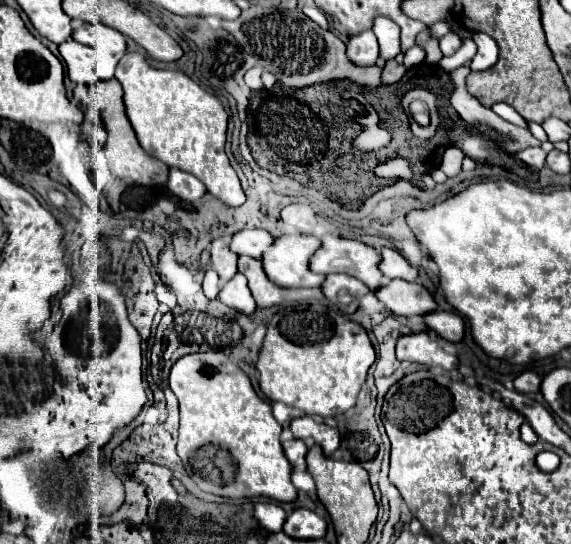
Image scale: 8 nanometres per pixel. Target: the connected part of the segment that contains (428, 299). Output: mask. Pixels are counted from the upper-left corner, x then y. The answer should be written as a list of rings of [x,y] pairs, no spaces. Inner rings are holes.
[[[389,280],[375,294],[397,316],[425,316],[439,310],[435,296],[417,282]]]

